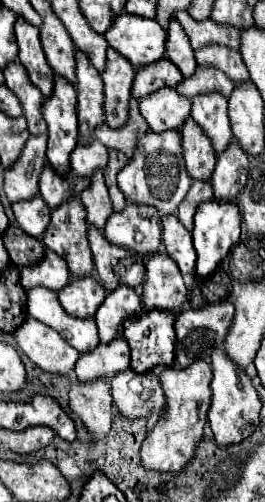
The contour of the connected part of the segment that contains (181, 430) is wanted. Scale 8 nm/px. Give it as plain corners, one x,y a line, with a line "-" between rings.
196,360
186,368
166,366
160,372
160,382
166,398
166,408
142,442
142,466
158,472
180,472
194,454
196,442
202,438
206,414
210,406
212,368
204,360

